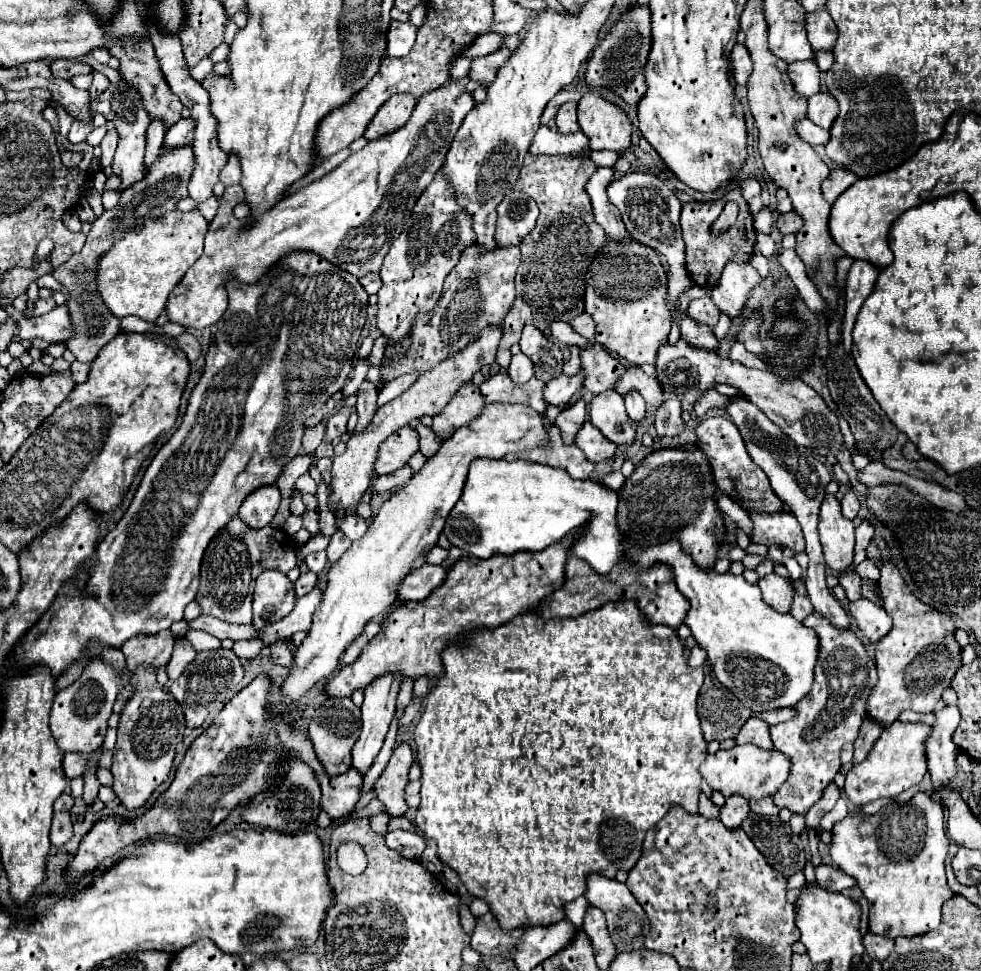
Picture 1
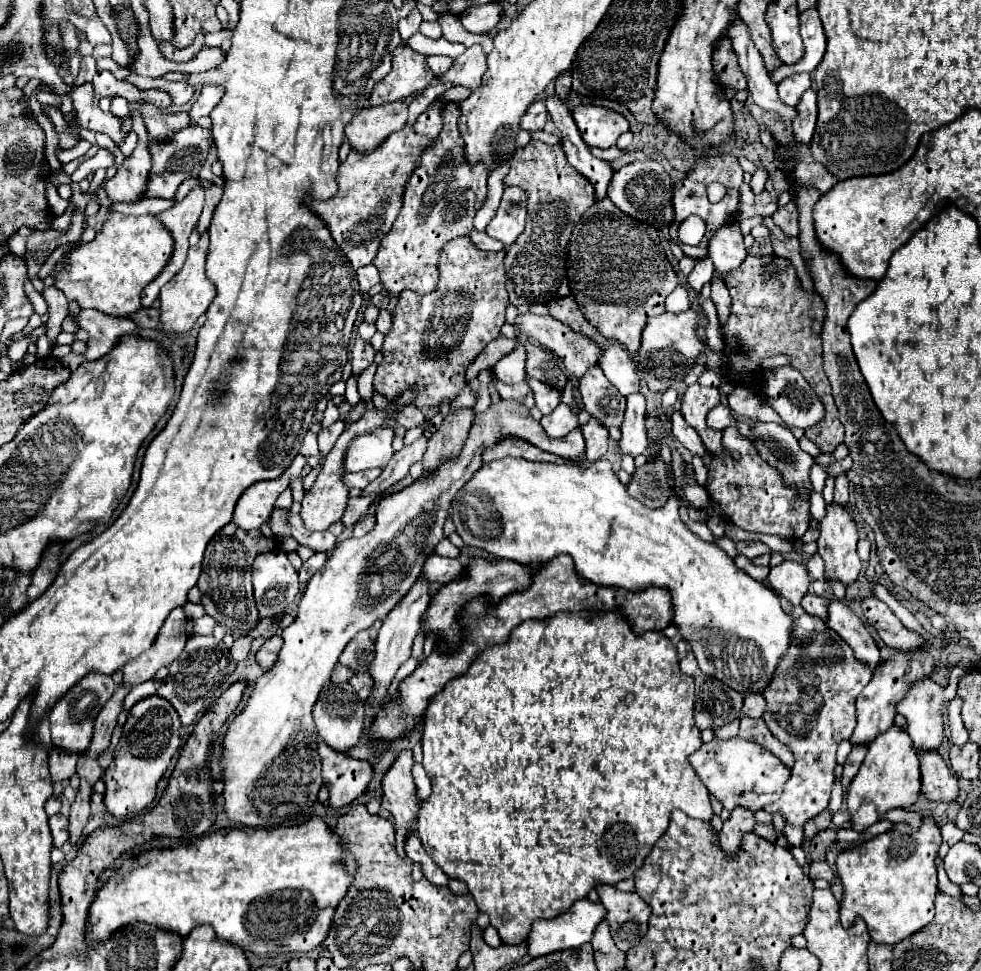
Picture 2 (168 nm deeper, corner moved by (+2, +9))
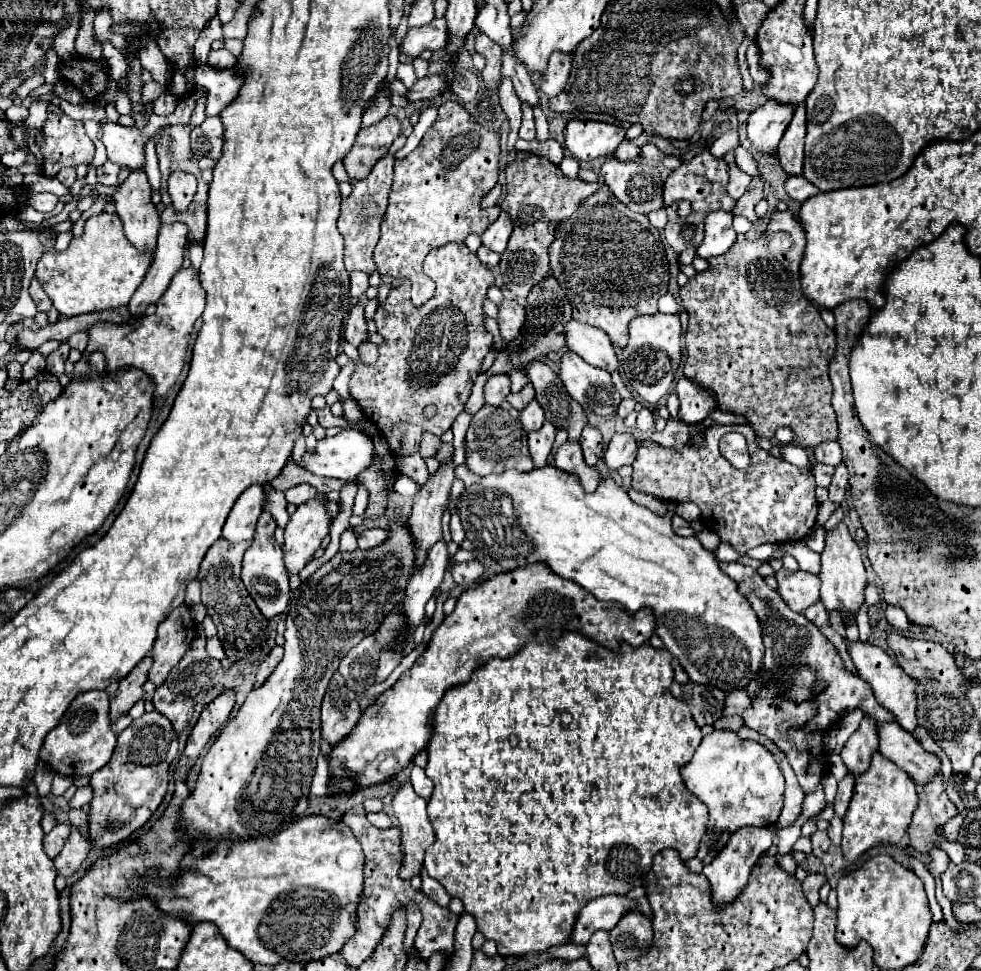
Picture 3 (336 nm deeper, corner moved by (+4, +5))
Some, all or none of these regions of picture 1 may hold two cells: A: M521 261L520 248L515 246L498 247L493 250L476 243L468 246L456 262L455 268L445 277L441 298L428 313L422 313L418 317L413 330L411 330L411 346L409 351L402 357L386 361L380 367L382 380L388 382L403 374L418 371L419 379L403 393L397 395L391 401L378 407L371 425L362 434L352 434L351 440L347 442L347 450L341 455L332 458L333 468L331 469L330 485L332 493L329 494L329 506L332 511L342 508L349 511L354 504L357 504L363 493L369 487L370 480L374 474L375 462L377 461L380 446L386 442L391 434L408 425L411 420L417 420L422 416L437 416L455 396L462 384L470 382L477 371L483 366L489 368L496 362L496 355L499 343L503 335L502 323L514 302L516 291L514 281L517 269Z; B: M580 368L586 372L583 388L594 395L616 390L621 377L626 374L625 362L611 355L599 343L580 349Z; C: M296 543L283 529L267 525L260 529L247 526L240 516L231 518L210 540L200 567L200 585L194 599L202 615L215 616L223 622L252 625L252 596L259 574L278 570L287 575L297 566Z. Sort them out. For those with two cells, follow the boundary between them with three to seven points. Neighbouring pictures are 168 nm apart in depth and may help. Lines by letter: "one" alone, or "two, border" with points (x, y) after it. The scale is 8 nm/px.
A: two, border (501, 325), (486, 325), (475, 339), (420, 373)
B: one
C: one

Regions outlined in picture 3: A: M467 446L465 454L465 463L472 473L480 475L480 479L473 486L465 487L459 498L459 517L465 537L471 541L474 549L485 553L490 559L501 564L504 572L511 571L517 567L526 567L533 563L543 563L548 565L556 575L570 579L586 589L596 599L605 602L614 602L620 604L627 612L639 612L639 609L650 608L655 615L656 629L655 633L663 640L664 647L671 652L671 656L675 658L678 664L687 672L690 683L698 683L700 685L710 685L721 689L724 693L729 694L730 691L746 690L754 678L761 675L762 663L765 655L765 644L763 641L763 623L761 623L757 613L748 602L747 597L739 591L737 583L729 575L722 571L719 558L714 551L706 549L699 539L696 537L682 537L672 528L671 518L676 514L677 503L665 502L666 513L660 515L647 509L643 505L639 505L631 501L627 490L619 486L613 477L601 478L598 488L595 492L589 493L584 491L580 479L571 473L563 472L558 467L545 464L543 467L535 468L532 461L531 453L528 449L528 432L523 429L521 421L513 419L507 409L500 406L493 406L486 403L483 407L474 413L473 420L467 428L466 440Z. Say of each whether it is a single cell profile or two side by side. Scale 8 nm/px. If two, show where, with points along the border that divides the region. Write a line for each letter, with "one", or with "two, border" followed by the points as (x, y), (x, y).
A: two, border (535, 468), (527, 471), (508, 468), (502, 472), (489, 473), (482, 478)

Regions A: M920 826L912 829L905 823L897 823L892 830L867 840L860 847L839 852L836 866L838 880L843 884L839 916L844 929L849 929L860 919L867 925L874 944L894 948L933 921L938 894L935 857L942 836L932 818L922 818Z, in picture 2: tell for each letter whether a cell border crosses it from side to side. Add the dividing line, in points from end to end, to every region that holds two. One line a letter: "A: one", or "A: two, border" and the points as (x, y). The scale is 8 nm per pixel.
A: one

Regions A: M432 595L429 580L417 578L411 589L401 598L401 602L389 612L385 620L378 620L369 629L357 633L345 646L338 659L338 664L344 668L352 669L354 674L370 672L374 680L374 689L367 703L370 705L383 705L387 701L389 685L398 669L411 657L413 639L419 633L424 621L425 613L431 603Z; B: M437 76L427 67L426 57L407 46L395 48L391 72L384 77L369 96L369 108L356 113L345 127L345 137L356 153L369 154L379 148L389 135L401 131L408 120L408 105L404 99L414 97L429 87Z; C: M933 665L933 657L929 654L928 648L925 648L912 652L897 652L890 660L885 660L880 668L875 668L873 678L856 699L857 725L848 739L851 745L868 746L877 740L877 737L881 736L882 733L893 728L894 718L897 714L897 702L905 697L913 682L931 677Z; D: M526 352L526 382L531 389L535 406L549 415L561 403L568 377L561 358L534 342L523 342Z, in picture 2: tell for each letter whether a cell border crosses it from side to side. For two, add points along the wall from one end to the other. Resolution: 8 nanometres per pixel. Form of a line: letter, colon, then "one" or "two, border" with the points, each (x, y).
A: two, border (381, 621), (374, 640), (374, 656), (369, 665), (370, 671)
B: two, border (404, 100), (394, 100), (388, 103), (369, 106)
C: one
D: two, border (527, 377), (537, 378), (552, 385), (561, 392)

